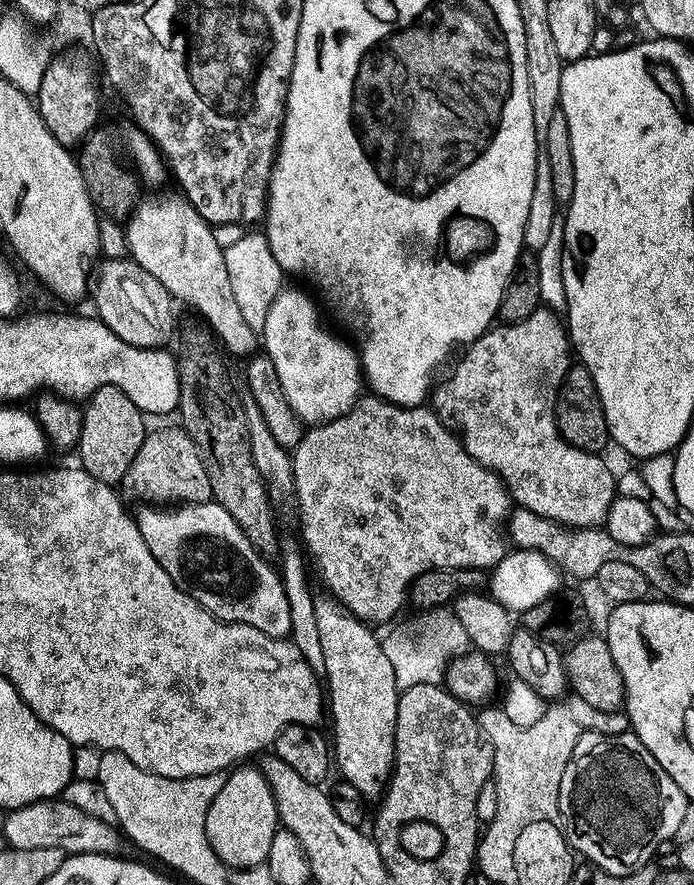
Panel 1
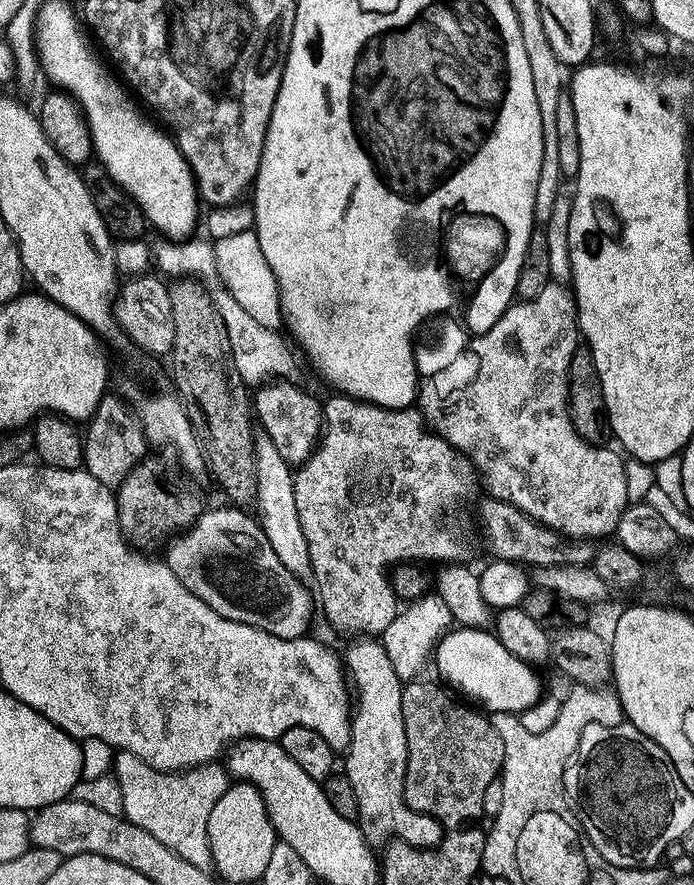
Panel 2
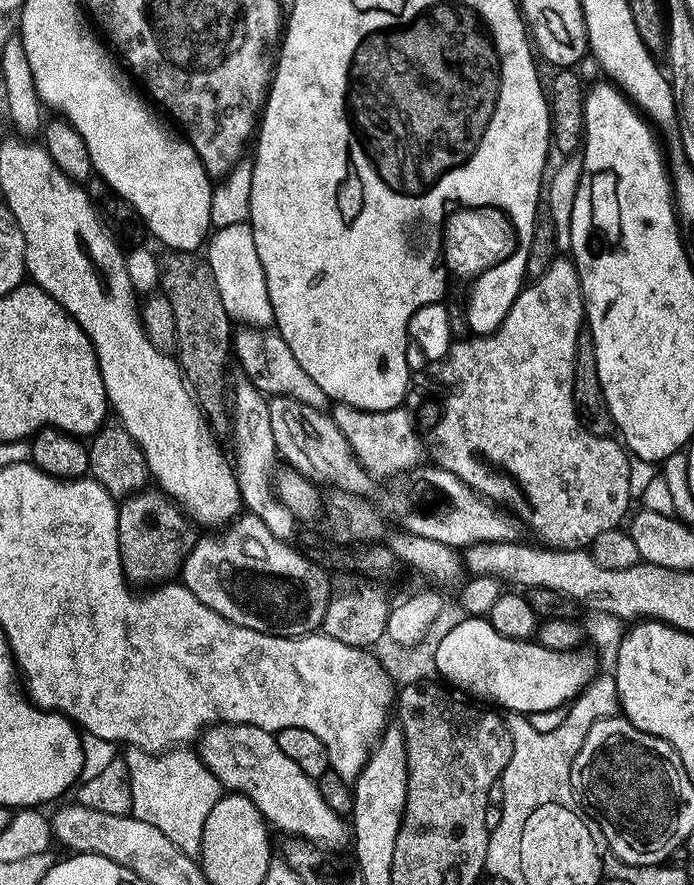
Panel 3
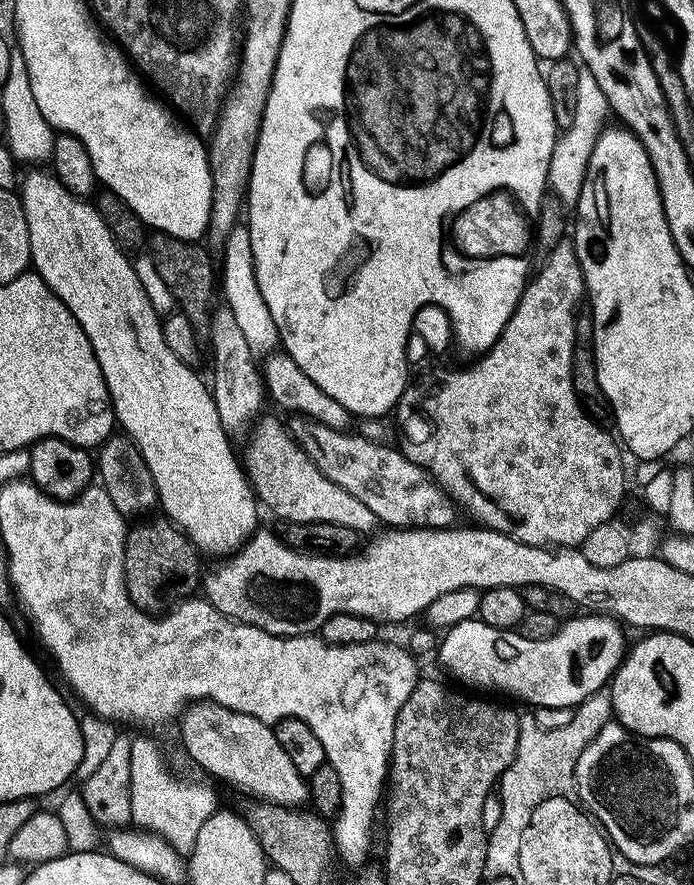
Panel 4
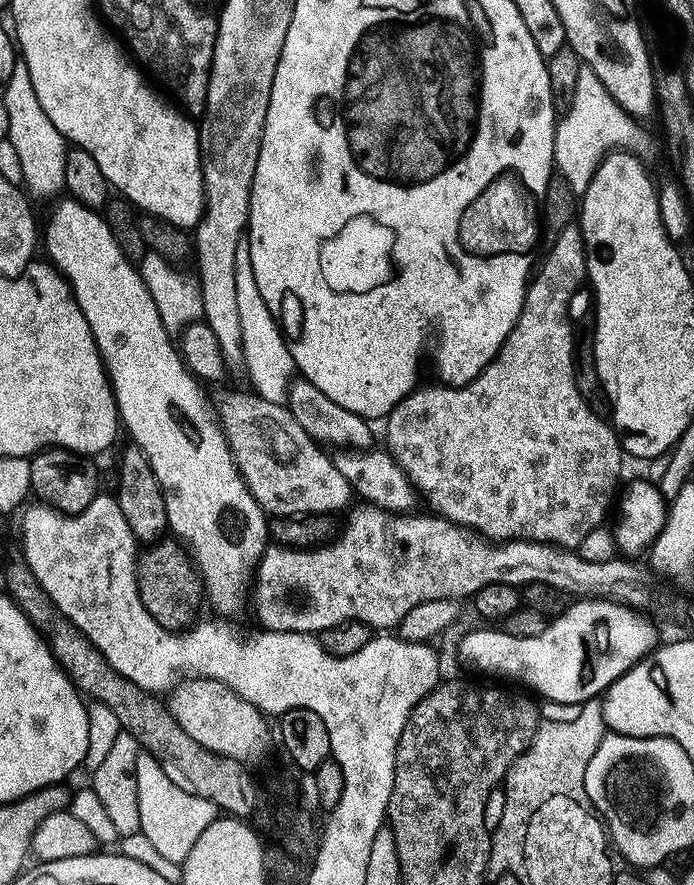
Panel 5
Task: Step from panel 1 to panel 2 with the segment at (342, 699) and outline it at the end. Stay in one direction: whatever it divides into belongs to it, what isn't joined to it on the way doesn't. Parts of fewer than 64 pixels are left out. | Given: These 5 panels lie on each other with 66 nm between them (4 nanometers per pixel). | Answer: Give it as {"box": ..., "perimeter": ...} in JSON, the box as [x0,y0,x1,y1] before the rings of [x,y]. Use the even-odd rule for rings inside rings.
{"box":[342,638,408,846],"perimeter":[[[360,638],[348,648],[348,653],[343,653],[342,660],[346,665],[347,675],[350,677],[350,684],[353,689],[357,688],[354,696],[360,699],[360,705],[355,705],[350,716],[352,734],[346,749],[348,756],[348,769],[346,775],[350,786],[354,786],[354,798],[358,798],[358,814],[356,820],[360,826],[360,833],[369,845],[381,846],[389,843],[392,831],[396,828],[396,815],[400,808],[405,807],[404,803],[404,783],[406,782],[406,762],[408,761],[408,751],[406,750],[406,730],[402,722],[402,679],[395,673],[394,666],[391,665],[390,658],[384,652],[384,647],[380,642],[372,638]]]}

